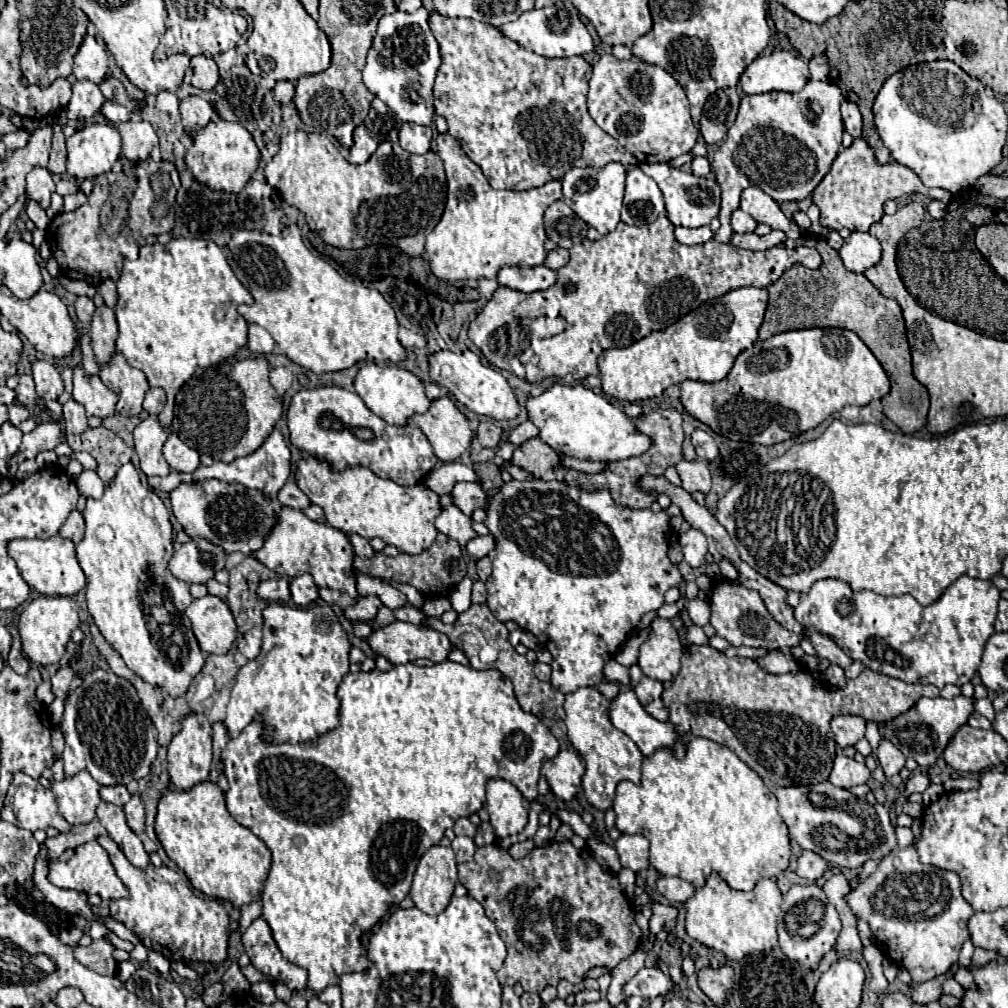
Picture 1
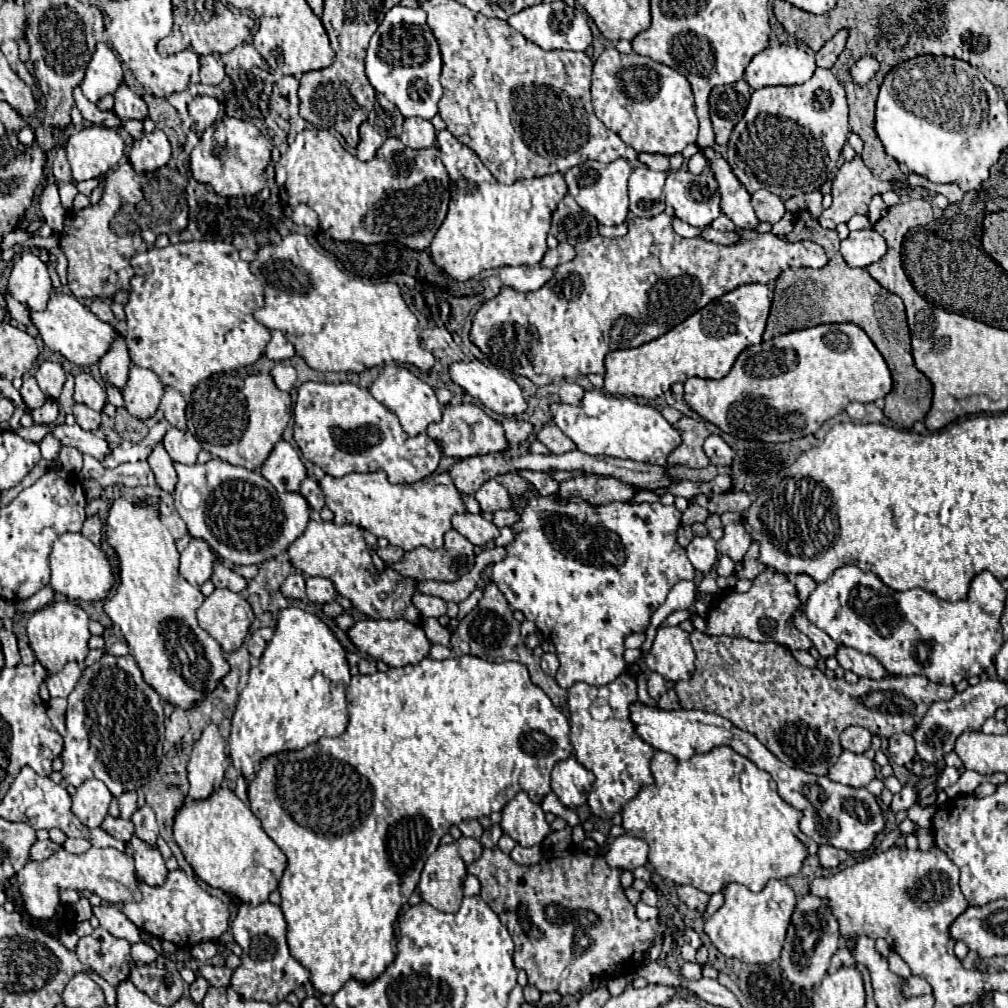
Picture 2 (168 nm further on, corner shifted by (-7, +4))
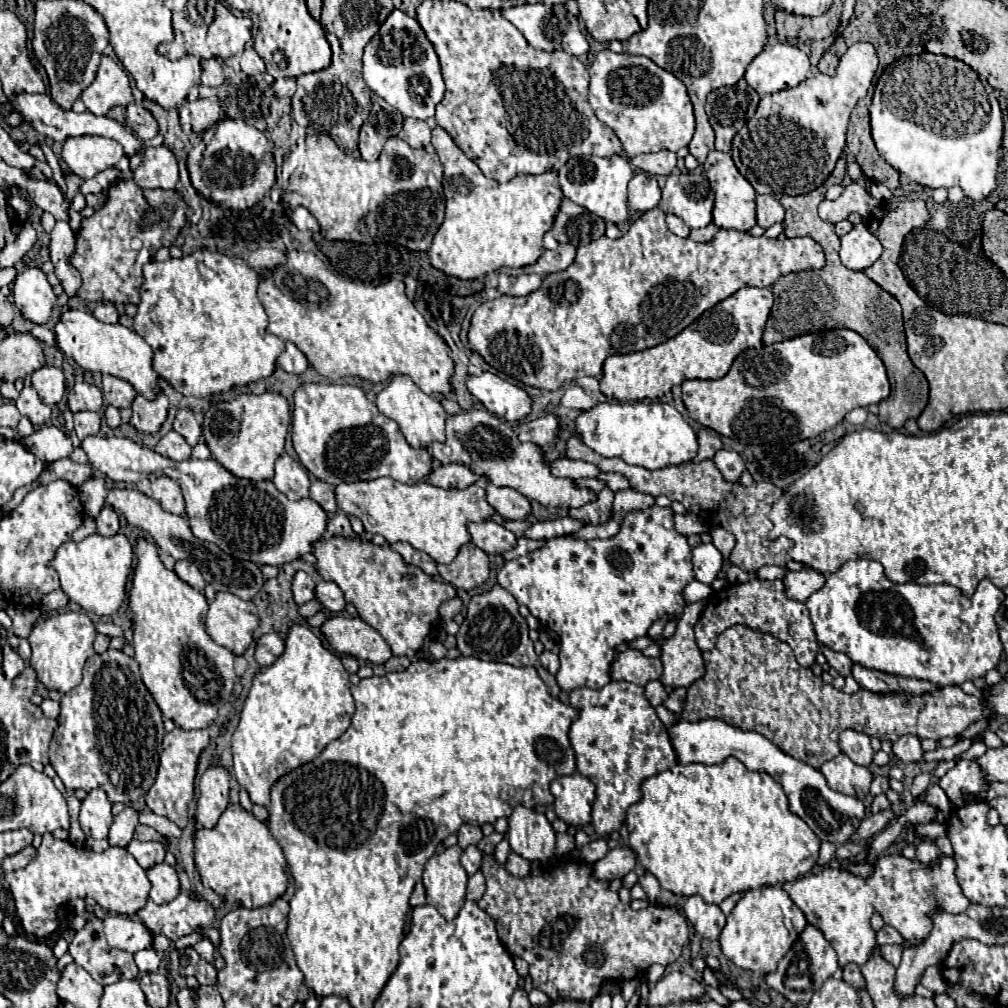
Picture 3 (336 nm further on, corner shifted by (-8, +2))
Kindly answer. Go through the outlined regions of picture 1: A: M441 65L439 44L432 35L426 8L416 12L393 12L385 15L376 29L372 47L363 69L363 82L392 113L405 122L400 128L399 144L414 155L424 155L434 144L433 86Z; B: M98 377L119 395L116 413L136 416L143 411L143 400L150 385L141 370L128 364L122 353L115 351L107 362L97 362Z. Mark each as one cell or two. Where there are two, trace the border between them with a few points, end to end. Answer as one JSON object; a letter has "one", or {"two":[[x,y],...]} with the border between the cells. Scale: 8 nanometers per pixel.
{"A":{"two":[[405,122],[412,121],[433,126]]},"B":"one"}

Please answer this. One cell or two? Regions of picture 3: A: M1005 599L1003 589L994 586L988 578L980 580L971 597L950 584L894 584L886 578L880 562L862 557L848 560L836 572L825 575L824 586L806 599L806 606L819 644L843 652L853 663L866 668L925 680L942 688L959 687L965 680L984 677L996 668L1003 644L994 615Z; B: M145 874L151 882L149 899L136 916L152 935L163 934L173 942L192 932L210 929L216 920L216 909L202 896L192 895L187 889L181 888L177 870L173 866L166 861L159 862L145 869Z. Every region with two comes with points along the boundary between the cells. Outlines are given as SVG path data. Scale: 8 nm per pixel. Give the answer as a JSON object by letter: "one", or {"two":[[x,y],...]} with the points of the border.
{"A":"one","B":{"two":[[180,887],[177,894],[164,903],[157,903],[149,899]]}}

